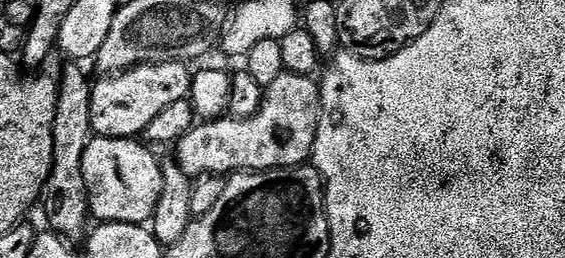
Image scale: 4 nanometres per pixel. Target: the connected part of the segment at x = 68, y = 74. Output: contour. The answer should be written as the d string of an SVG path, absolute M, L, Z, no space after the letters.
M66 63L57 84L57 105L53 123L53 165L51 174L41 191L40 207L45 207L48 227L62 238L84 233L85 219L90 219L89 194L85 191L85 179L81 173L81 159L91 139L91 80L85 77L80 63Z

